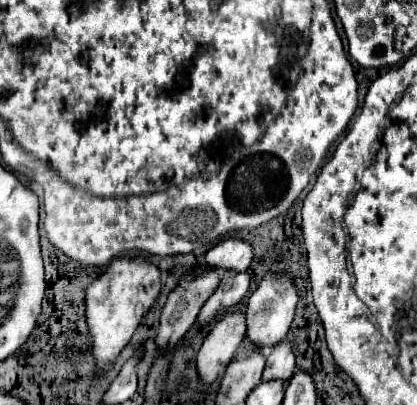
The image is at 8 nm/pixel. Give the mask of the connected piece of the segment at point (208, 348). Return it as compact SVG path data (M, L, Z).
M230 311L212 327L198 351L198 373L204 383L214 383L218 373L224 373L232 355L240 349L246 335L246 317L240 311Z

